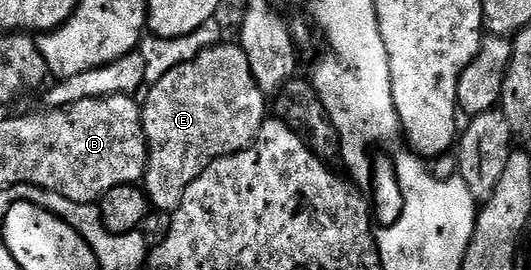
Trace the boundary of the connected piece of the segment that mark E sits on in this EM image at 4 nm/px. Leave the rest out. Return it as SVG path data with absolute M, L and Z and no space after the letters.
M221 41L214 46L203 48L191 60L184 61L165 73L160 81L152 84L145 95L146 103L144 99L141 104L142 128L146 134L147 150L144 190L149 206L155 212L173 212L188 185L192 185L192 181L200 177L208 164L249 147L268 118L268 97L260 89L260 85L256 85L256 77L252 77L252 69L248 66L248 57L237 42Z

